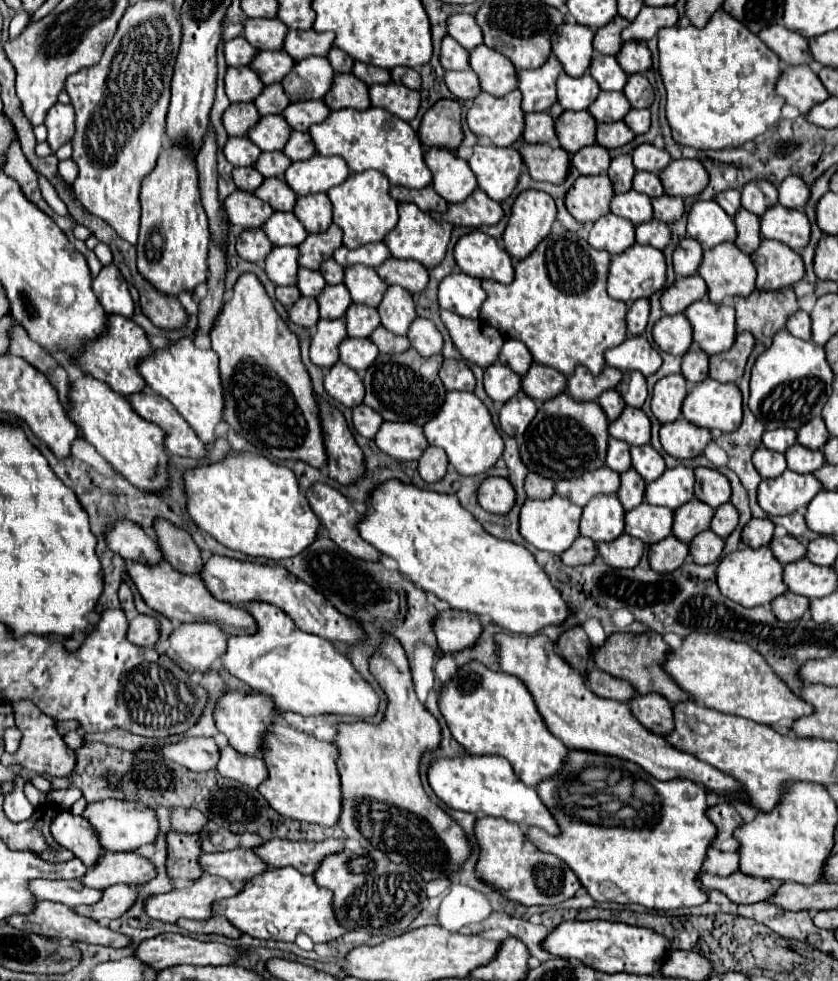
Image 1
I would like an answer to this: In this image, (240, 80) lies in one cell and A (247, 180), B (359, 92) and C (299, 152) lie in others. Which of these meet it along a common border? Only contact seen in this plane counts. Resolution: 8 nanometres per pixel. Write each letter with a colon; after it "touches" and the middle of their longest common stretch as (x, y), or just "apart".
A: apart
B: apart
C: apart

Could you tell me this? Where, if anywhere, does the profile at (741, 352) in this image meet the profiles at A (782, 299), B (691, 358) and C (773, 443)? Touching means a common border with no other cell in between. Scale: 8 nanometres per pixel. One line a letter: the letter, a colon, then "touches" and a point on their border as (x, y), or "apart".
A: touches (749, 332)
B: touches (708, 366)
C: apart

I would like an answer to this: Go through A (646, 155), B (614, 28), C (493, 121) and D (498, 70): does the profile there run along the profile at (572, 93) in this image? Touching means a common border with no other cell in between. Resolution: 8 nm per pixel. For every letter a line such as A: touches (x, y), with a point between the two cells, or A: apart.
A: apart
B: apart
C: apart
D: apart

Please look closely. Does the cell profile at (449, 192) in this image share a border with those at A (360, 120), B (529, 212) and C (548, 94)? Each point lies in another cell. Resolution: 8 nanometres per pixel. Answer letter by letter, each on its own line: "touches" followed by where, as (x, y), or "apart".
A: touches (428, 169)
B: apart
C: apart

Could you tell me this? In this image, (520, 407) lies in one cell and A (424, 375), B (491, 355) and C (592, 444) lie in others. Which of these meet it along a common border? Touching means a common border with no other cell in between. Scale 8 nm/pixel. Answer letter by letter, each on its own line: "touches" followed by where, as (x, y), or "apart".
A: apart
B: apart
C: touches (529, 422)

